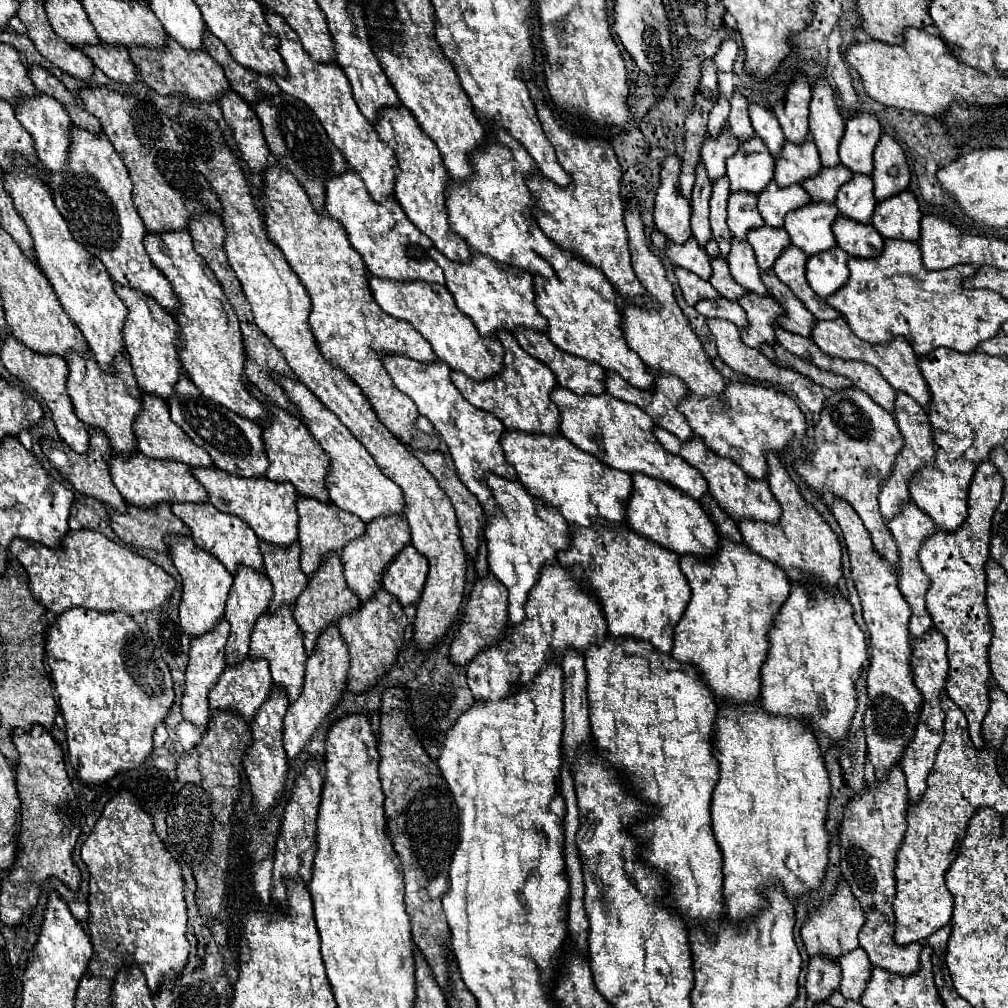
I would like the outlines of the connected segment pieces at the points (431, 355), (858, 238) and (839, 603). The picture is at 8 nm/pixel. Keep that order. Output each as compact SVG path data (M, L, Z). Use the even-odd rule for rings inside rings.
M271 166L263 172L263 204L265 204L265 228L273 244L281 248L289 266L303 282L313 310L309 316L311 330L321 346L321 352L333 366L339 366L353 378L363 390L371 406L377 410L379 420L409 448L413 450L439 450L439 434L421 432L415 422L419 418L417 406L411 398L397 390L389 372L383 366L383 356L399 354L417 362L431 364L437 354L429 342L407 322L391 318L373 300L369 278L363 258L353 250L345 228L325 214L317 214L309 202L309 196L293 174L279 166Z
M837 216L833 234L837 238L837 246L843 248L849 256L877 258L883 252L883 238L871 224L857 226L857 222L849 222L847 218Z
M791 584L793 590L787 602L781 608L781 614L775 620L775 626L769 632L769 656L761 668L761 706L773 716L791 716L801 718L815 736L825 734L829 742L843 742L849 734L849 726L857 708L857 680L867 660L865 634L853 620L853 608L847 598L837 592L809 590L807 586Z

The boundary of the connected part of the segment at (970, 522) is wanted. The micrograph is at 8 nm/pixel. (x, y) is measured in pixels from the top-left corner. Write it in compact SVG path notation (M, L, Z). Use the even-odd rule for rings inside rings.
M983 462L969 486L969 516L963 522L963 526L949 534L949 532L935 532L935 536L927 538L919 552L919 560L923 566L923 572L929 576L931 586L927 590L927 610L933 618L933 628L937 628L945 640L947 640L947 660L949 660L949 676L947 676L947 694L949 698L965 712L969 722L969 734L977 750L983 748L983 736L981 736L981 722L983 716L989 710L989 690L991 690L991 670L989 670L989 644L993 638L993 628L989 622L987 602L985 602L985 582L987 572L985 564L989 560L989 540L991 540L991 518L997 510L1003 496L1003 478L997 472L997 468L991 462Z

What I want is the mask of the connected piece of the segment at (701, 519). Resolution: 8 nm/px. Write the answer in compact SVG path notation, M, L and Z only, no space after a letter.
M633 474L633 494L627 506L627 522L629 528L633 528L633 532L639 536L645 536L679 556L707 560L707 556L715 556L719 550L719 536L701 504L681 490L669 484L661 484L661 480L653 480L645 474Z

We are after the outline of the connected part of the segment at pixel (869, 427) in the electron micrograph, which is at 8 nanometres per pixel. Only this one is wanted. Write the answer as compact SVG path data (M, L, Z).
M857 388L827 392L825 396L825 408L815 420L815 452L809 456L807 462L795 464L795 470L815 494L823 496L825 492L829 492L835 498L847 500L853 510L863 518L863 524L869 530L879 556L885 558L891 566L897 566L897 546L891 538L887 524L881 518L877 498L881 484L893 472L897 454L903 448L903 436L899 432L899 426L889 412L885 412Z

